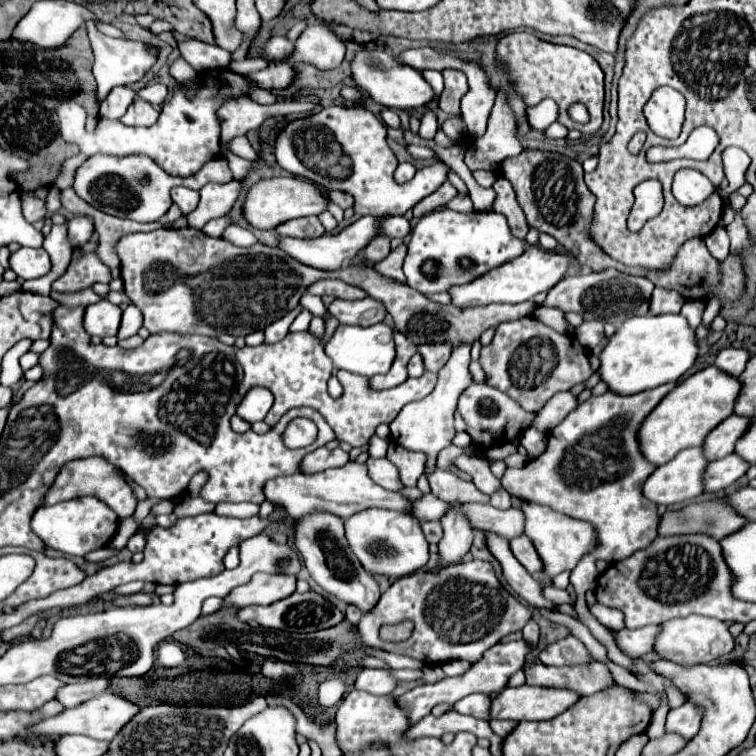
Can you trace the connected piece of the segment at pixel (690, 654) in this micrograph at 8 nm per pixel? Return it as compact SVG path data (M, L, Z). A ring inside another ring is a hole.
M688 615L688 617L678 617L660 623L660 631L654 639L654 653L664 659L672 661L682 667L692 667L692 665L702 665L710 661L700 661L700 659L712 659L718 661L726 653L730 653L734 647L734 637L728 631L728 625L712 619L712 617L702 617L702 615Z

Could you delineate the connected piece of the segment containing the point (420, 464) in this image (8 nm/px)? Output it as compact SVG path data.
M390 443L388 459L396 465L396 469L400 473L400 481L404 481L402 485L416 487L418 477L424 473L426 455L424 453L414 453L414 451L408 451L404 447L398 447L398 445Z

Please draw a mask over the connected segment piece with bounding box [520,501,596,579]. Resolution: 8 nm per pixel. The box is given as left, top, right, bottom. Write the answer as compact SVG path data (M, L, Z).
M522 501L520 511L526 517L524 535L534 543L538 557L542 561L542 573L548 579L554 579L562 571L572 571L576 567L576 561L580 561L580 557L584 553L588 553L588 549L592 549L592 545L596 543L592 525L588 525L584 521L564 517L562 513L556 513L548 507L532 503L532 501Z

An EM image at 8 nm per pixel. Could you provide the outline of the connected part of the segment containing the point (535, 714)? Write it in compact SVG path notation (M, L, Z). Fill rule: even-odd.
M506 687L490 703L490 719L514 721L544 721L560 715L568 705L574 705L578 693L568 689L544 687Z

